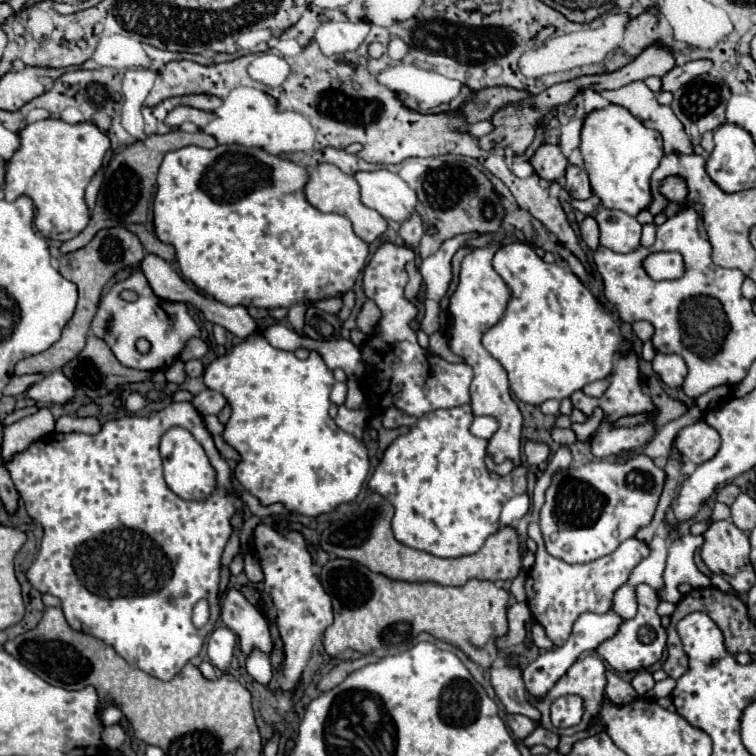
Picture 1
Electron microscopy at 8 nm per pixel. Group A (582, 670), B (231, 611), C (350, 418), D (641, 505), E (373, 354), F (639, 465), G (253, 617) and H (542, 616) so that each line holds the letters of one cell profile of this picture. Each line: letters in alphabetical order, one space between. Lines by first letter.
A
B G
C E
D F
H

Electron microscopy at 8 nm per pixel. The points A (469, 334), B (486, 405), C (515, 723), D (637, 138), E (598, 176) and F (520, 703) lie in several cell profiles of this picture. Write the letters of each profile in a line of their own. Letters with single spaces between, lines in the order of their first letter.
A B
C
D E
F

